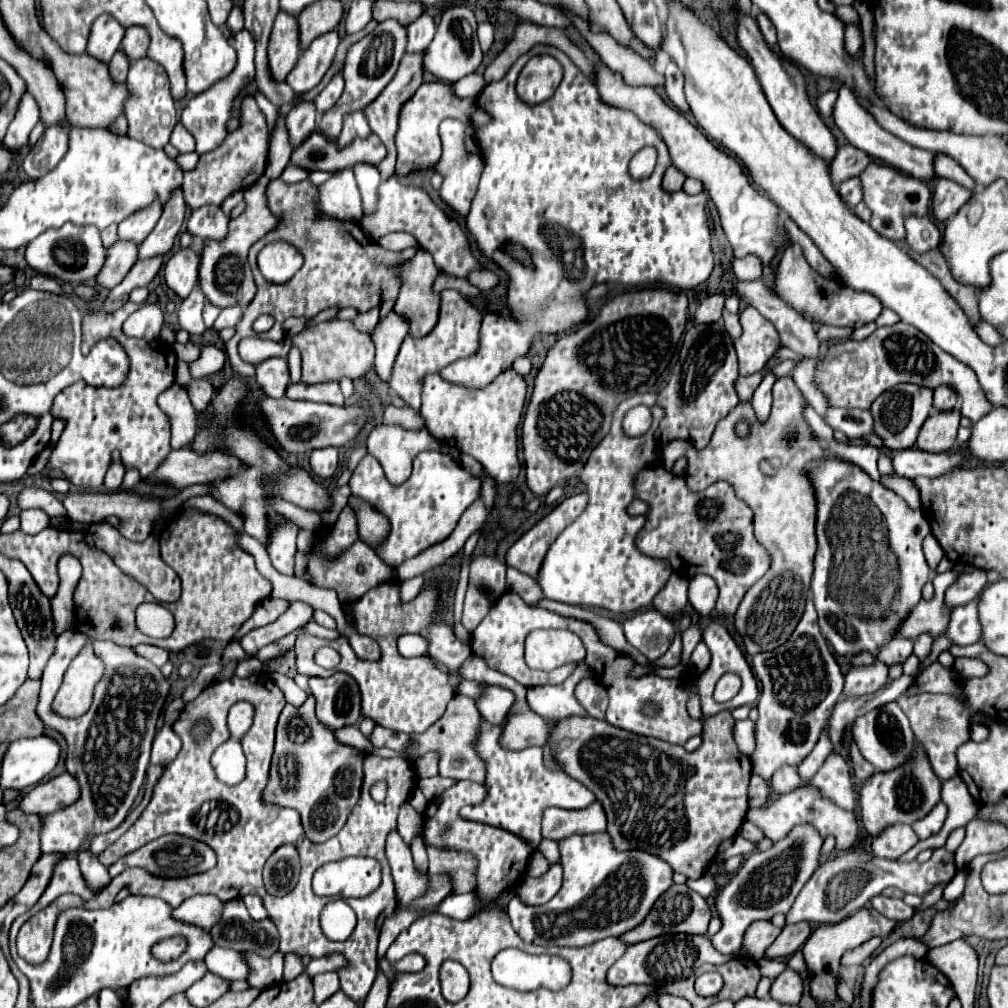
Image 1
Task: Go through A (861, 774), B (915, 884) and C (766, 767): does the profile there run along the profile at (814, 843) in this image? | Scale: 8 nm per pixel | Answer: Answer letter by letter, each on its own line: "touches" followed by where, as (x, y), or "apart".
A: apart
B: touches (804, 885)
C: apart

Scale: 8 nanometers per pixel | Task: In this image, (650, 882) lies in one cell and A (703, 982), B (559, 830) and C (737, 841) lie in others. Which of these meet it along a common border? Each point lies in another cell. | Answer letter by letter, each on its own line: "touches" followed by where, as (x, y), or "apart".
A: apart
B: touches (581, 834)
C: apart

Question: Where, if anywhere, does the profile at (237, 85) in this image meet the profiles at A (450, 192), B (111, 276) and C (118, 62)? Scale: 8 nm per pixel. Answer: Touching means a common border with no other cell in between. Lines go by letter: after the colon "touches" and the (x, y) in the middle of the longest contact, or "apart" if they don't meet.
A: apart
B: apart
C: apart

